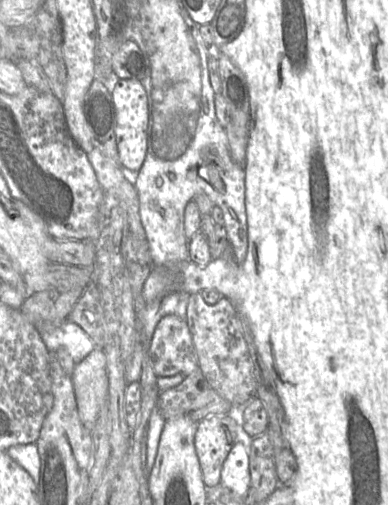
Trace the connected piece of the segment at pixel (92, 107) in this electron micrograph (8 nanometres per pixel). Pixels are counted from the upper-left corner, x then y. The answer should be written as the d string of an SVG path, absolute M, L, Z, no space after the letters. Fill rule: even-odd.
M95 78L88 88L83 101L83 112L93 146L120 165L115 135L116 106L112 90L106 88L101 79Z

